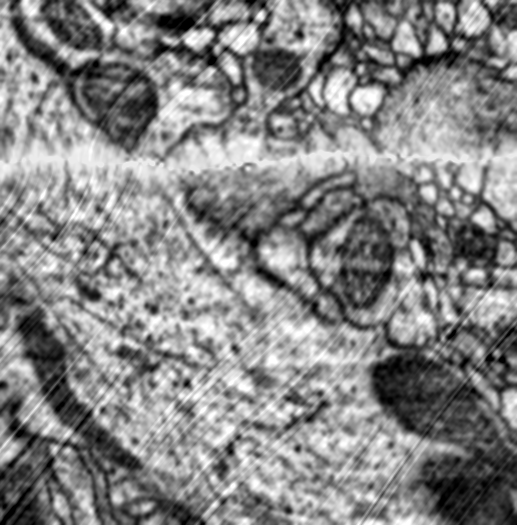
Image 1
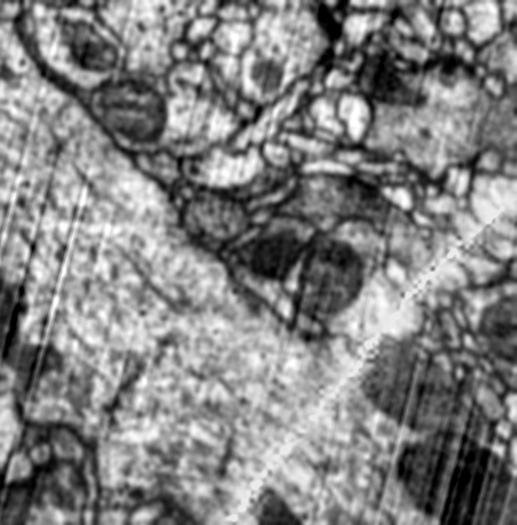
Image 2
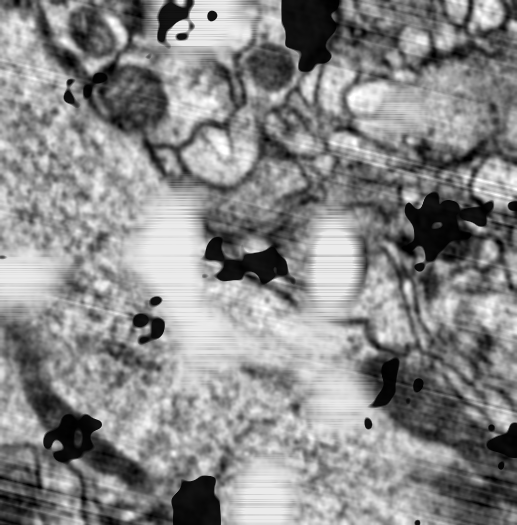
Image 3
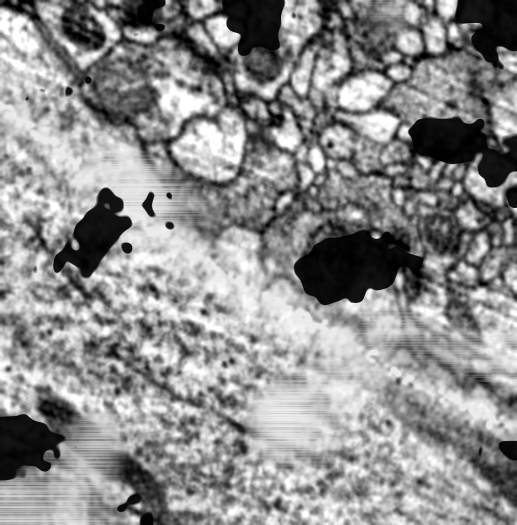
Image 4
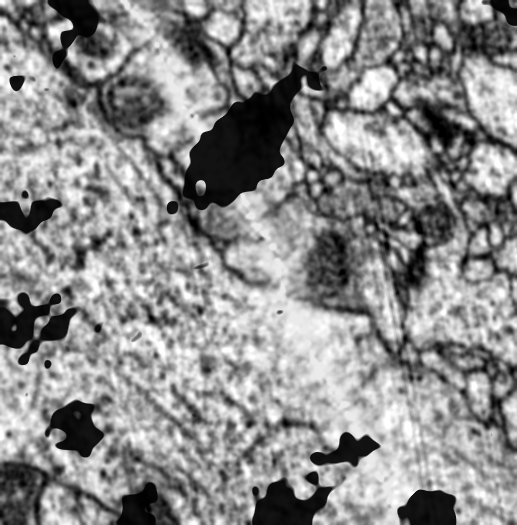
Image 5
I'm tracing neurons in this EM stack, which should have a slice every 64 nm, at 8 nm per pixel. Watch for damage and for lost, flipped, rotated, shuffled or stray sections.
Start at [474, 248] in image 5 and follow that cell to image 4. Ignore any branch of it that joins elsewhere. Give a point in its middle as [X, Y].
[480, 247]

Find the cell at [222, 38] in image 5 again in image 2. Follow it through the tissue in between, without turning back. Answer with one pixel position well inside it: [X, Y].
[230, 37]

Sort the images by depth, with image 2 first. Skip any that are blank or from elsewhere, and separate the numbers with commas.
2, 1, 3, 4, 5

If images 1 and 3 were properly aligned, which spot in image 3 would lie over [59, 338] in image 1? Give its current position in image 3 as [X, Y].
[40, 336]

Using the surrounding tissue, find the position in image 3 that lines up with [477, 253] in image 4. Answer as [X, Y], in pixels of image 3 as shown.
[485, 258]

